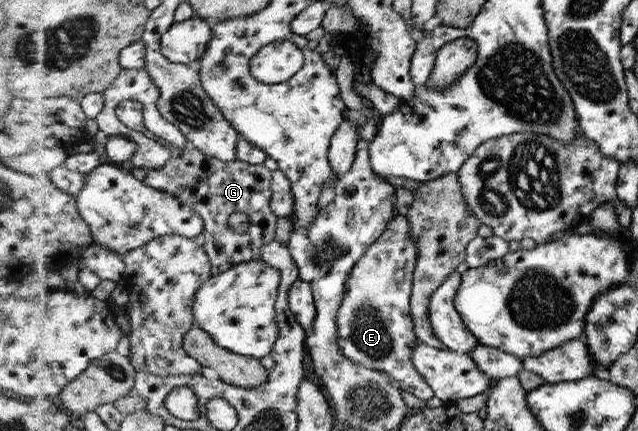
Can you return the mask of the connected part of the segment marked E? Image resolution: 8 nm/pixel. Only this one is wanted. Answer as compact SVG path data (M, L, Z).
M398 213L387 225L384 234L364 253L351 270L347 282L346 297L338 313L338 344L343 354L358 365L383 371L394 379L400 388L422 401L435 396L431 384L420 375L414 364L414 347L418 339L415 334L414 317L411 316L411 291L414 289L414 271L419 253L414 240L410 238L410 228L406 216Z

